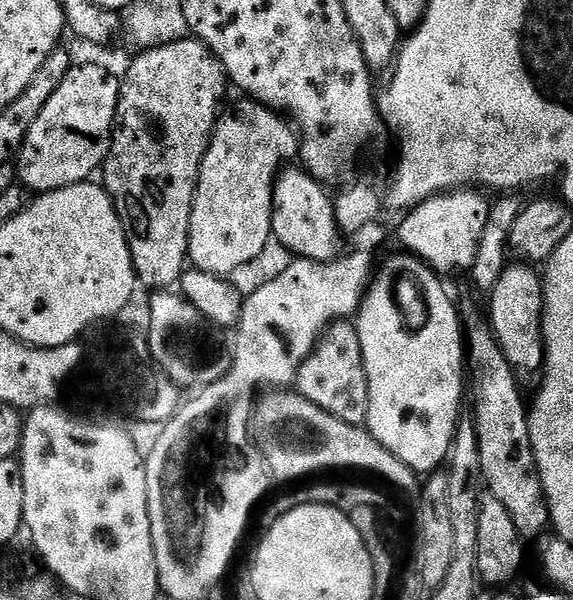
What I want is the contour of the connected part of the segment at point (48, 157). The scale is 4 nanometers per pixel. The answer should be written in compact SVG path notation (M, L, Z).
M71 65L64 84L52 92L52 100L44 104L44 112L36 119L36 124L28 132L22 150L16 159L16 178L27 191L46 194L49 190L59 190L74 186L77 182L87 181L90 174L99 173L105 163L106 153L110 150L110 139L114 136L114 127L118 116L119 75L109 74L102 66Z

